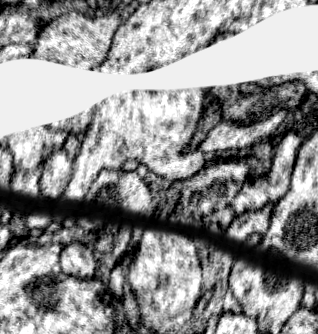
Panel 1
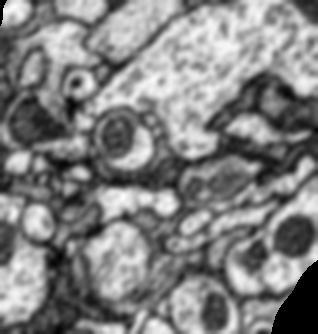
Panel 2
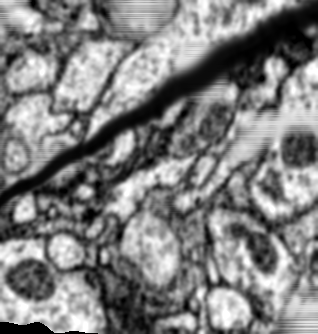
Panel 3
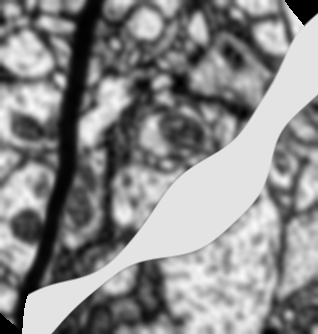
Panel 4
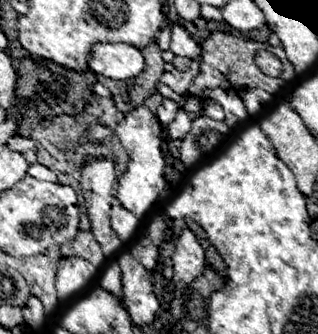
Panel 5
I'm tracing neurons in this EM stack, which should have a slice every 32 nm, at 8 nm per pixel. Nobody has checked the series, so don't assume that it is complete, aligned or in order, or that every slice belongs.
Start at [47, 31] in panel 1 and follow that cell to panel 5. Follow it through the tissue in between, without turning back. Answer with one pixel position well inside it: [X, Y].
[298, 148]

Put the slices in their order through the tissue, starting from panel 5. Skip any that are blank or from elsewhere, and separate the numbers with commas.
5, 4, 3, 2, 1

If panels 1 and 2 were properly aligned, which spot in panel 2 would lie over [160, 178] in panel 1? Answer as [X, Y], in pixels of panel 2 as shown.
[170, 149]

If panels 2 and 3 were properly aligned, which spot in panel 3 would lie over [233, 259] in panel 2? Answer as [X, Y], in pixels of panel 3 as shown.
[254, 193]

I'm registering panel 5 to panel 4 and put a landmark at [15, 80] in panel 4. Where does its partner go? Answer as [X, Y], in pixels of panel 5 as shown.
[0, 194]

